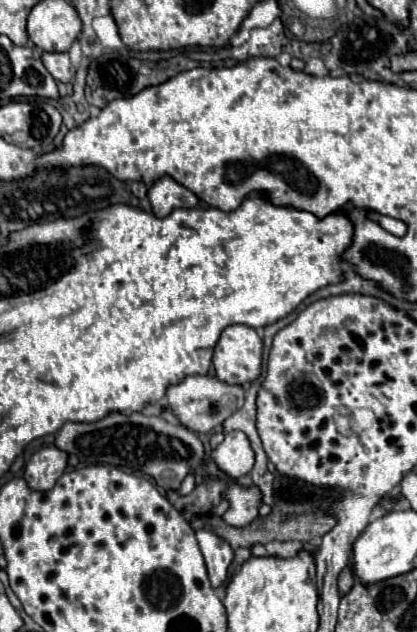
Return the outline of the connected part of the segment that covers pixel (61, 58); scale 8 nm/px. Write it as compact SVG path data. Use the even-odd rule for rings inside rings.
M43 52L43 64L51 72L51 76L59 82L71 82L75 68L65 52Z

